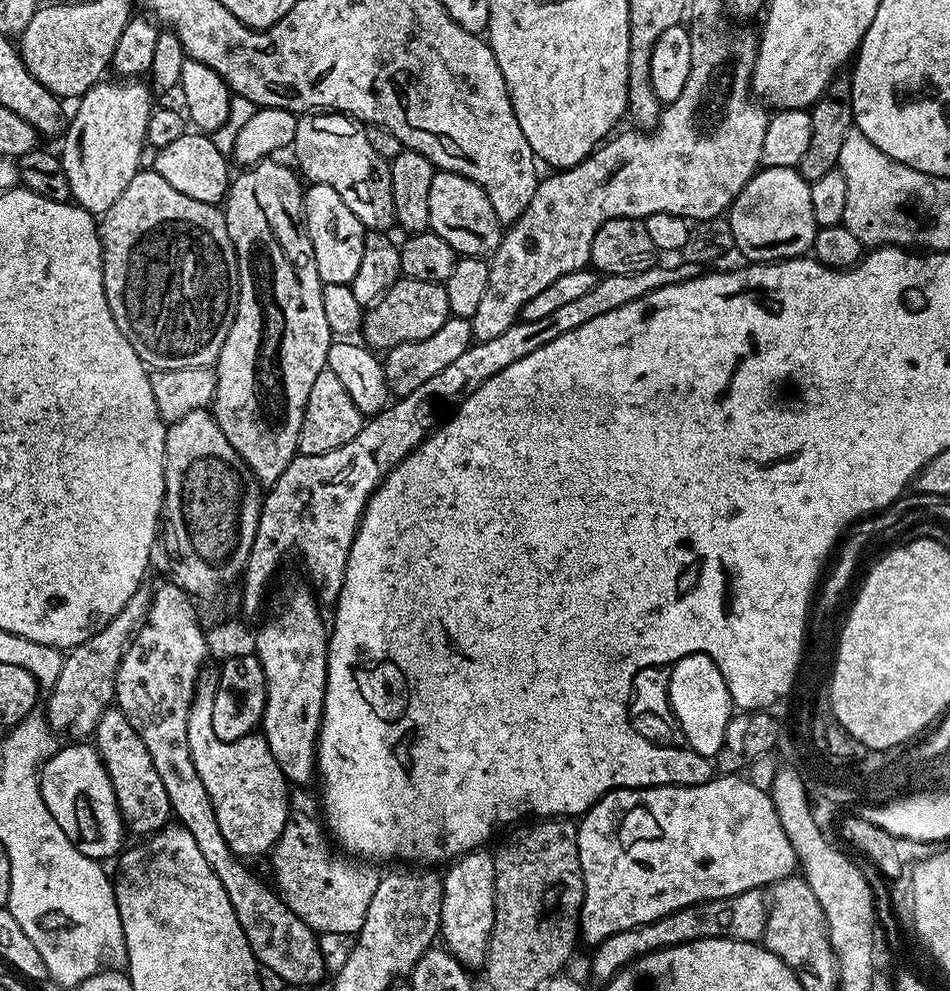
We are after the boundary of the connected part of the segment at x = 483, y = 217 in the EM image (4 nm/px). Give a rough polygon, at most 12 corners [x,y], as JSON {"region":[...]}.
{"region":[[437,170],[428,227],[460,256],[491,257],[502,235],[486,190]]}

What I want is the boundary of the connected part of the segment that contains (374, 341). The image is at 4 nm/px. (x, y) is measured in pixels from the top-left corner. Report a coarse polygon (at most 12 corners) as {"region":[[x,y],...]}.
{"region":[[401,278],[363,313],[387,350],[430,338],[449,315],[443,284]]}

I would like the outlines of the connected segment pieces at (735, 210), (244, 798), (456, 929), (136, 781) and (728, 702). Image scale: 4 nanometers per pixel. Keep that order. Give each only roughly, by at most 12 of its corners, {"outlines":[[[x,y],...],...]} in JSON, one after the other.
{"outlines":[[[761,167],[726,213],[748,262],[813,251],[811,183]],[[217,675],[197,684],[190,758],[237,857],[271,853],[290,813],[262,734],[214,731]],[[491,851],[443,873],[440,936],[469,970],[483,969],[494,926]],[[110,706],[96,724],[127,831],[159,832],[172,816],[146,742]],[[714,660],[676,661],[669,700],[687,746],[714,758],[734,697]]]}

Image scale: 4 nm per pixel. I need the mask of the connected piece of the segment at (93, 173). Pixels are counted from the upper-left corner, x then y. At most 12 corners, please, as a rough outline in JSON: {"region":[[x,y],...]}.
{"region":[[147,83],[95,84],[62,132],[71,199],[110,210],[141,171]]}

